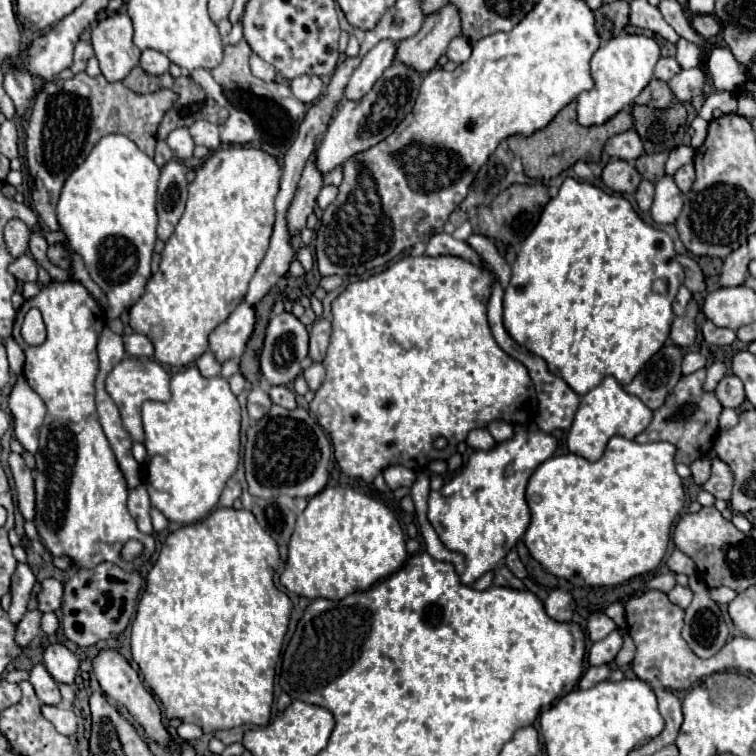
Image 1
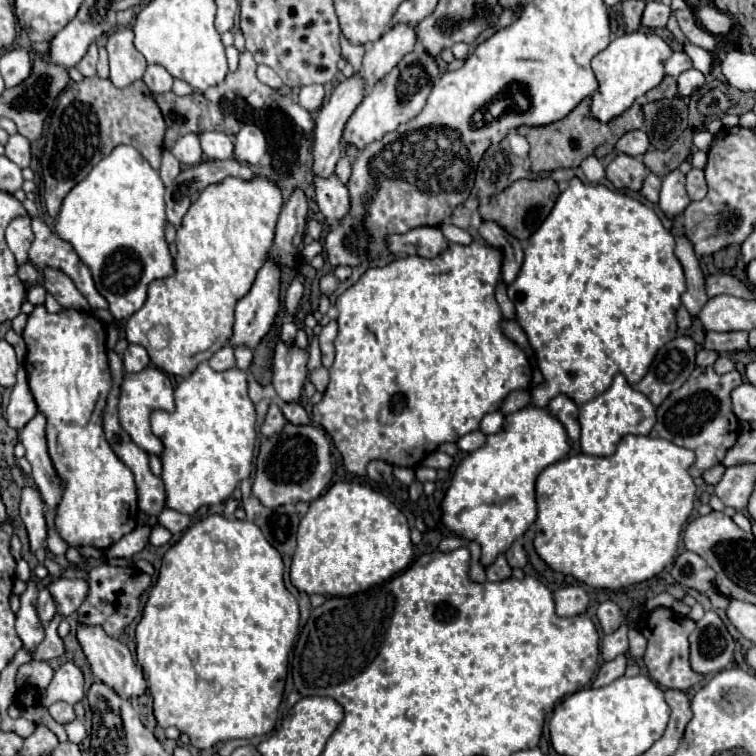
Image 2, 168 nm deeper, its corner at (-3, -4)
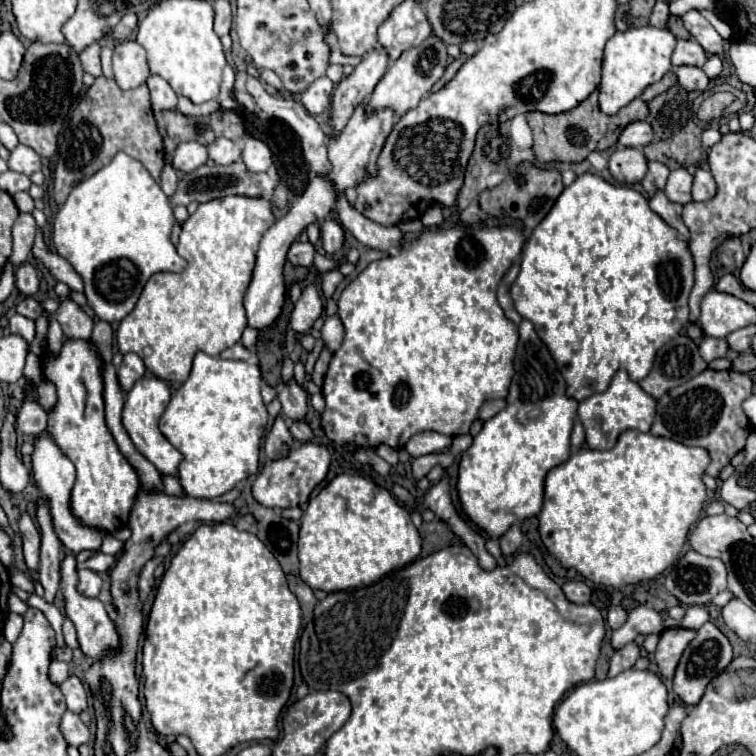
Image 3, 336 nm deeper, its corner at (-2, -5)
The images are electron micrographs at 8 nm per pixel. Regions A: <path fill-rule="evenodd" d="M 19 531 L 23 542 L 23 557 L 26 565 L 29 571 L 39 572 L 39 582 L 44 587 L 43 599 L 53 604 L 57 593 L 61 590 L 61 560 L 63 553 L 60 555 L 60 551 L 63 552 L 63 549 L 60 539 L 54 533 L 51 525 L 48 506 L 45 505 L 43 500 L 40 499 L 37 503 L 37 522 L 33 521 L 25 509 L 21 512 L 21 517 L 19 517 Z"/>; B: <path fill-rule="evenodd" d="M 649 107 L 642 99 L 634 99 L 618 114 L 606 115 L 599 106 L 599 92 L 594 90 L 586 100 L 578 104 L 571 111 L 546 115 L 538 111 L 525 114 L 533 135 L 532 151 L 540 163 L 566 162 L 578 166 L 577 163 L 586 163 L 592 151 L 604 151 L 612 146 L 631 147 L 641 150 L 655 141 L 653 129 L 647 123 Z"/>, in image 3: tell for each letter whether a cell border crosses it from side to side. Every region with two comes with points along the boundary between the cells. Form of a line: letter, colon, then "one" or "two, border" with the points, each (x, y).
A: two, border (37, 522), (40, 531), (40, 547), (38, 568), (35, 570)
B: two, border (646, 120), (630, 122), (620, 132), (617, 138), (618, 146)

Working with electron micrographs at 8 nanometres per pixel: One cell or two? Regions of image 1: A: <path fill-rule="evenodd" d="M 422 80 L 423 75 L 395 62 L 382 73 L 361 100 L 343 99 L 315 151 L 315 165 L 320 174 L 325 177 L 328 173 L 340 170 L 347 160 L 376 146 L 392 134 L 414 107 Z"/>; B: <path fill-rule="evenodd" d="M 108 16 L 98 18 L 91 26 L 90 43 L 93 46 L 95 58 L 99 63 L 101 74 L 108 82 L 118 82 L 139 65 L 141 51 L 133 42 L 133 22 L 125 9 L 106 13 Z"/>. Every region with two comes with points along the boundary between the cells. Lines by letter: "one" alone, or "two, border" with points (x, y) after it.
A: one
B: one

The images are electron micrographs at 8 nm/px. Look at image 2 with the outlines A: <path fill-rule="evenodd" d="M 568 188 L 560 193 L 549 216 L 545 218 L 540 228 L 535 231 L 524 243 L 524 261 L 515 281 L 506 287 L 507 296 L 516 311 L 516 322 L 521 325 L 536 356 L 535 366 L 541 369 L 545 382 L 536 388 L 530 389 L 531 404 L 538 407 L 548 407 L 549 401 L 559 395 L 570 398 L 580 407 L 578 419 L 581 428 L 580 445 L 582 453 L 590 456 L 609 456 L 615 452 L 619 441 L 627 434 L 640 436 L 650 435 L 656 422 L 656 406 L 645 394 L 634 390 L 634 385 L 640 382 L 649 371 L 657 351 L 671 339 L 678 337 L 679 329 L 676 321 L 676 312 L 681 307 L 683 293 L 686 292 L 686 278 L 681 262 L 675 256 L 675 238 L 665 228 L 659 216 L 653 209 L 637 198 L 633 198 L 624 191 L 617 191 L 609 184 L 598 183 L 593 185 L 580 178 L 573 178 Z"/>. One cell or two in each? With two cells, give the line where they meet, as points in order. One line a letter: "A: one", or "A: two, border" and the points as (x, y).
A: two, border (633, 385), (619, 372), (604, 391), (589, 399), (580, 407)

